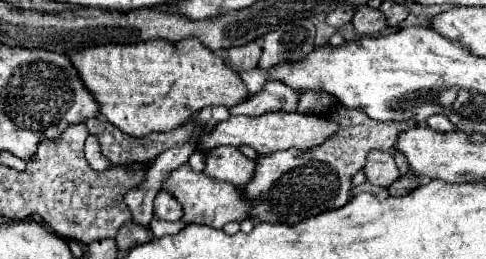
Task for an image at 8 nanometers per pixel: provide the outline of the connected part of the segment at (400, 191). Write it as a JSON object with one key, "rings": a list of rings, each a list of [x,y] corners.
{"rings":[[[403,175],[403,177],[399,177],[397,183],[393,183],[389,187],[389,195],[407,195],[413,189],[417,189],[417,185],[419,185],[419,177],[415,177],[415,175]]]}

